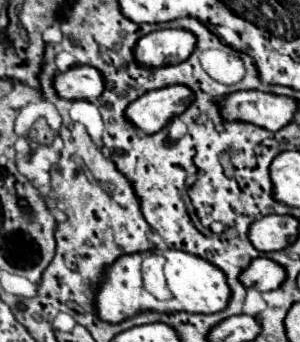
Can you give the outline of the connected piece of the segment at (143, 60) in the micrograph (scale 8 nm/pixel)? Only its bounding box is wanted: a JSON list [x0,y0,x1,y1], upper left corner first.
[132,29,196,67]

